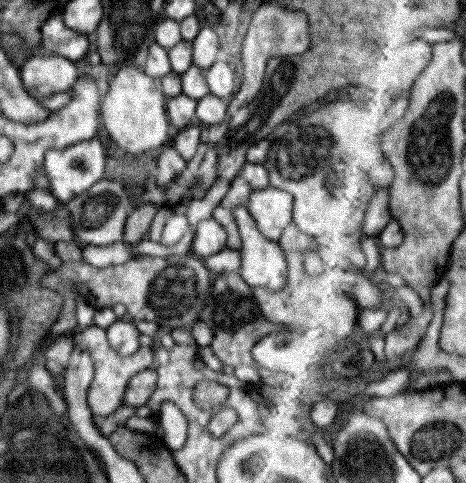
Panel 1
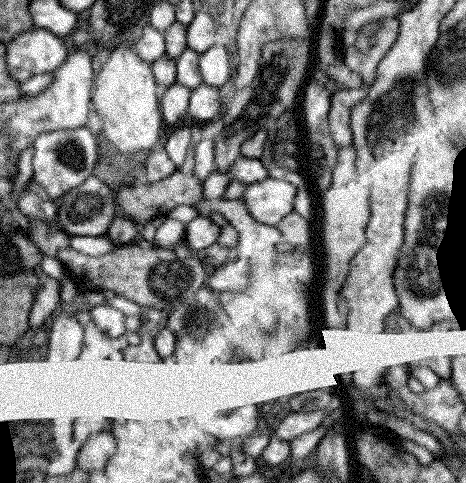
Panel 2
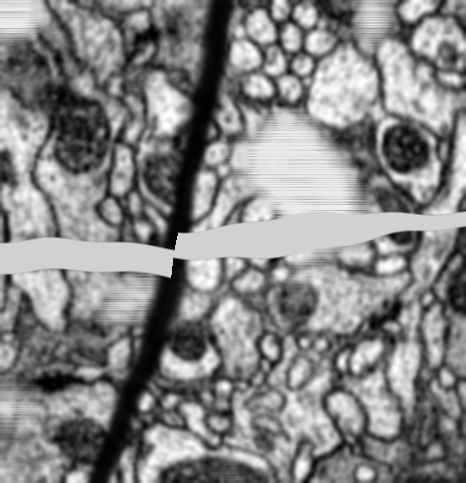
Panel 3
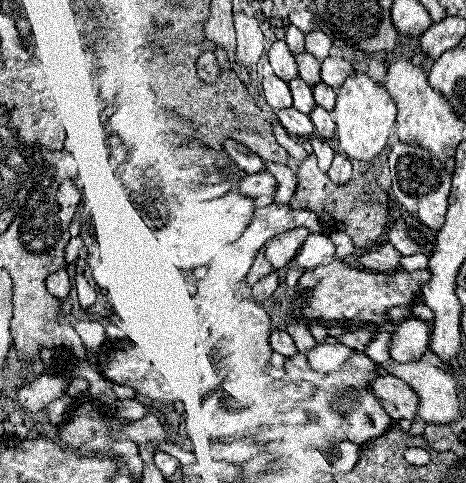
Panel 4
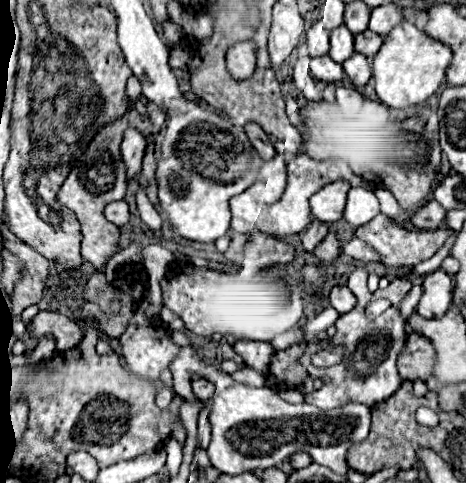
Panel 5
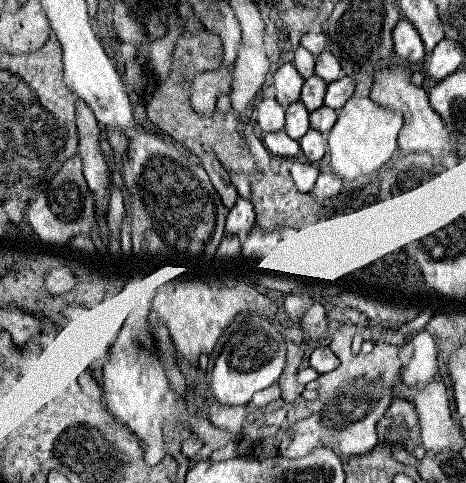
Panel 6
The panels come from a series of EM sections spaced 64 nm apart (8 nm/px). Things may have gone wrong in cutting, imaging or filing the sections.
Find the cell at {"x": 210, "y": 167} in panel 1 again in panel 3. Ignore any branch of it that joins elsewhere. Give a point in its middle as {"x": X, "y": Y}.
{"x": 254, "y": 121}

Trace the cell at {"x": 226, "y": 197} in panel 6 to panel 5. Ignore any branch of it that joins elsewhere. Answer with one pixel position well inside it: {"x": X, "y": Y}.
{"x": 258, "y": 138}

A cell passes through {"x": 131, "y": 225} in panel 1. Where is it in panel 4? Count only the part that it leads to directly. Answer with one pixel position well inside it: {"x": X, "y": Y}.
{"x": 383, "y": 259}

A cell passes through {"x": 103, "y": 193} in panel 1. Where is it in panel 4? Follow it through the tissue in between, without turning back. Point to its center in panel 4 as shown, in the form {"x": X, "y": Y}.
{"x": 412, "y": 237}

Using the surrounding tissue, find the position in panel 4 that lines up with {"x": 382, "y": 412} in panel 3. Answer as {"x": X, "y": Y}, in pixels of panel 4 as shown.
{"x": 430, "y": 394}

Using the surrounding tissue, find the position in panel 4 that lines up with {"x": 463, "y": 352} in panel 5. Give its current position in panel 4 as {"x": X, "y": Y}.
{"x": 452, "y": 397}

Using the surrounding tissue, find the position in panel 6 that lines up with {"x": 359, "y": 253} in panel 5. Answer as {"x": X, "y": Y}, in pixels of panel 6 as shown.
{"x": 344, "y": 317}

